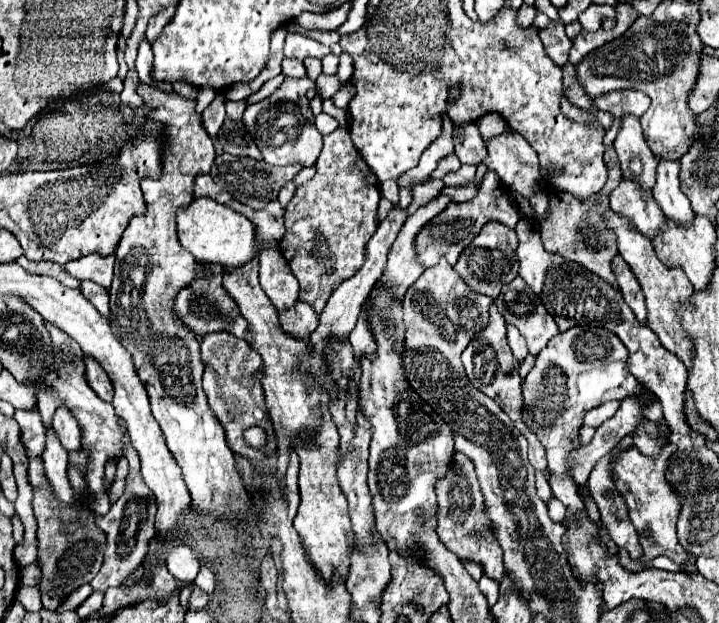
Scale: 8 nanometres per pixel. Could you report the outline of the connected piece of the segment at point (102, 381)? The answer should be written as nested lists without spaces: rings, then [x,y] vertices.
[[[85,355],[85,379],[89,383],[89,387],[97,393],[97,397],[101,397],[103,401],[111,403],[113,399],[113,385],[105,373],[105,369],[101,365],[97,365],[97,361],[93,361],[93,357]]]

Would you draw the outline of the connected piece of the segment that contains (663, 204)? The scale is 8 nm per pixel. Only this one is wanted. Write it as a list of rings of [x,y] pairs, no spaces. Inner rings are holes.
[[[659,161],[653,197],[667,219],[689,227],[695,219],[689,199],[679,189],[679,161]]]

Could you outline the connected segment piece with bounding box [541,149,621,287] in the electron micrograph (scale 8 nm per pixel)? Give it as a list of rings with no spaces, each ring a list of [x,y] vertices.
[[[613,149],[605,151],[605,165],[609,169],[609,179],[605,183],[605,189],[597,193],[597,197],[591,197],[591,201],[577,201],[575,197],[569,197],[569,193],[551,193],[551,213],[541,225],[541,237],[543,245],[549,253],[559,253],[565,259],[571,259],[579,263],[581,267],[589,269],[591,273],[599,275],[609,285],[617,287],[617,281],[613,277],[611,261],[617,255],[617,239],[615,231],[607,225],[603,213],[609,209],[609,195],[611,191],[621,183],[621,169],[617,161],[617,153]]]

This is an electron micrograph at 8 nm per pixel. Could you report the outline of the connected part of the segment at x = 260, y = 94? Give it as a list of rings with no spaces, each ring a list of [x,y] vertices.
[[[277,75],[277,77],[273,77],[273,79],[269,79],[267,83],[263,83],[263,87],[257,91],[257,93],[253,93],[253,95],[249,95],[245,101],[251,105],[251,103],[255,103],[255,101],[261,101],[261,99],[265,99],[265,97],[269,97],[279,85],[283,83],[283,75]]]

